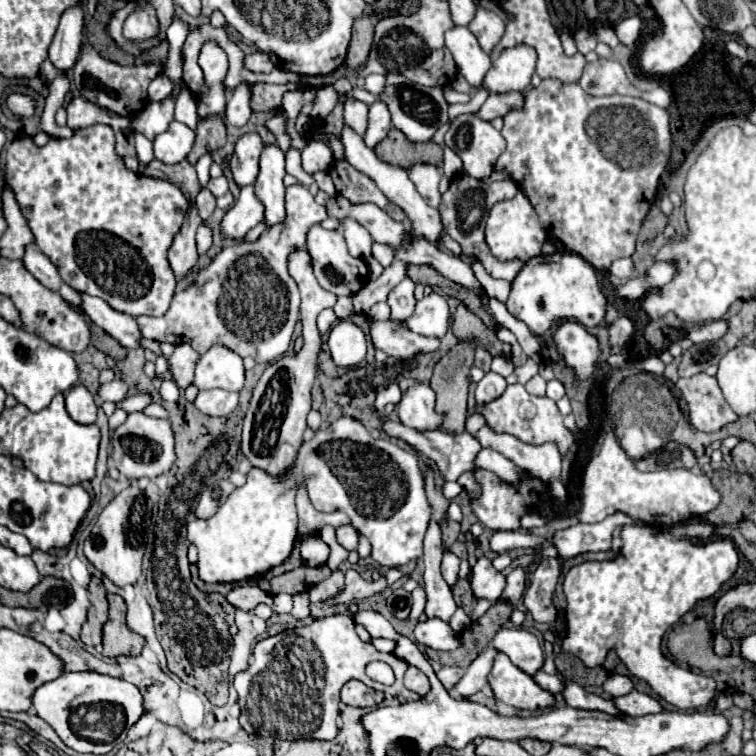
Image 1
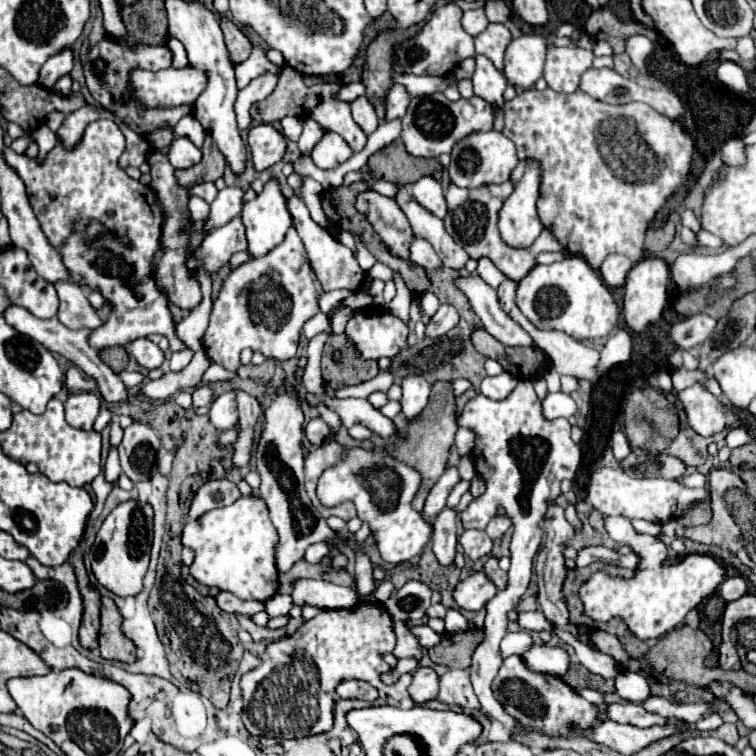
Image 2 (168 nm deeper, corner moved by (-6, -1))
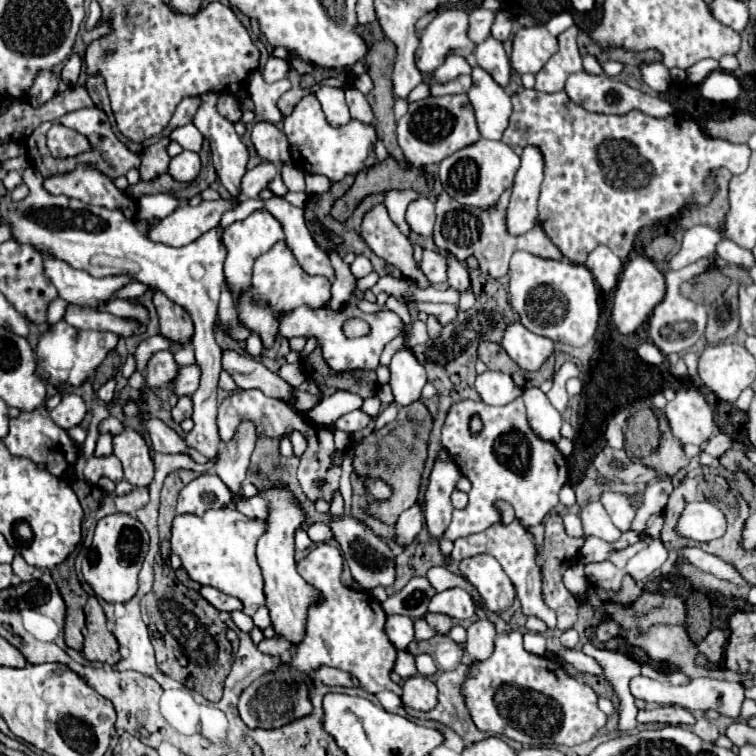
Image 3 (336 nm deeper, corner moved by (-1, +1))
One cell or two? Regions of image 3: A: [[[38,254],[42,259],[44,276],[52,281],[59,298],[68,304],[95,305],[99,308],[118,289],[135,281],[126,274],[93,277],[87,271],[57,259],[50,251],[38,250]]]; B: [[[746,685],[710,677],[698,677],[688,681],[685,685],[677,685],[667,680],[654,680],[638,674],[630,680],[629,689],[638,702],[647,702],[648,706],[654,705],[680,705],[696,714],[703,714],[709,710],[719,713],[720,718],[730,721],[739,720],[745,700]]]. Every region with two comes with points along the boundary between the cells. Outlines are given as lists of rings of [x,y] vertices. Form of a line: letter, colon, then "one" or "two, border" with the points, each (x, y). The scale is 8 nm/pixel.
A: one
B: one

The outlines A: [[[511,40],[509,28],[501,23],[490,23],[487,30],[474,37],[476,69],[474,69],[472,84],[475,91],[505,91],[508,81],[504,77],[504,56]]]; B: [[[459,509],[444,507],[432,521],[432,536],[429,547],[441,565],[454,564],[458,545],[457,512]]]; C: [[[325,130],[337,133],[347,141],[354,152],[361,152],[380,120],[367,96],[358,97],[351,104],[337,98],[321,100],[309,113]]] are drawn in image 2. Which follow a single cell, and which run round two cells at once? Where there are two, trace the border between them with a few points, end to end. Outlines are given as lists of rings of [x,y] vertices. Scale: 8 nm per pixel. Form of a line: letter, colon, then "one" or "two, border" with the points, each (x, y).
A: two, border (476, 55), (482, 54), (503, 74)
B: one
C: two, border (350, 104), (349, 108), (354, 122), (367, 136)

